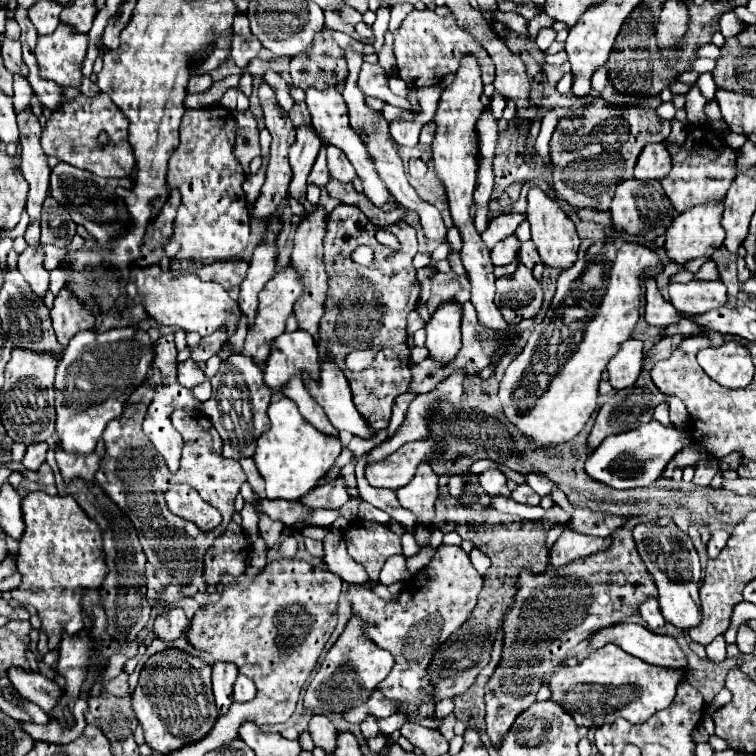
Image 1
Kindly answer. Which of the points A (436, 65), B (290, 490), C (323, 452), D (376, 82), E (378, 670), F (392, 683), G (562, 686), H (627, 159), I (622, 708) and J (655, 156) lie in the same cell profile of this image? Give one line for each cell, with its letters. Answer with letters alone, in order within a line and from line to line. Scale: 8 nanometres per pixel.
A
B C
D
E
F
G I
H
J

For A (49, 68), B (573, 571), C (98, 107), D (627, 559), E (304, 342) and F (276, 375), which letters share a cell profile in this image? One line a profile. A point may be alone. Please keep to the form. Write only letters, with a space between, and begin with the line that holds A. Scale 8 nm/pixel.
A
B D
C
E F

